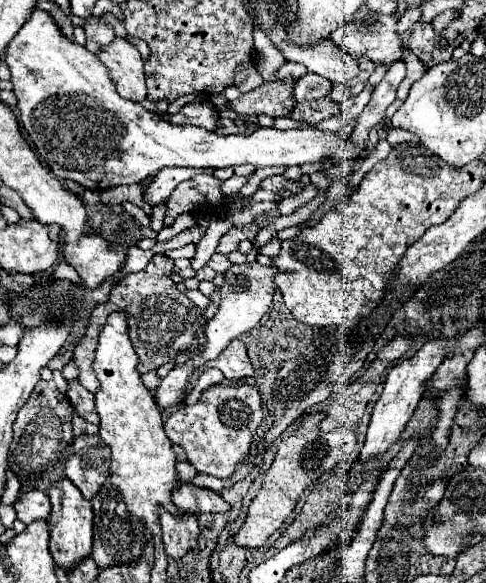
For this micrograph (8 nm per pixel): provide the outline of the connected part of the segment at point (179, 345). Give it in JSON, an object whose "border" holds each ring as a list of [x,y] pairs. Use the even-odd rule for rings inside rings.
{"border":[[[154,255],[150,259],[150,263],[146,265],[146,269],[142,273],[132,273],[126,275],[110,293],[110,299],[102,305],[96,305],[92,315],[90,315],[90,325],[86,335],[80,339],[80,343],[74,349],[74,363],[80,371],[78,381],[90,391],[96,393],[98,391],[98,381],[96,381],[96,373],[92,369],[94,363],[94,351],[96,351],[96,337],[100,333],[100,329],[106,323],[106,317],[114,311],[124,311],[126,313],[126,323],[128,323],[128,335],[130,341],[140,357],[138,361],[138,373],[148,373],[154,371],[158,367],[162,367],[164,363],[174,361],[180,353],[188,351],[192,341],[194,341],[194,321],[200,317],[200,309],[184,295],[176,289],[176,283],[172,281],[172,269],[174,269],[174,261],[168,259],[166,255]]]}

